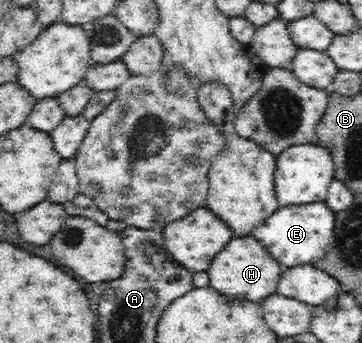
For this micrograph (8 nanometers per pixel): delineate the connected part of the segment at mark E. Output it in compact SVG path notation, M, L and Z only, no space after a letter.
M306 204L298 208L280 208L270 216L258 230L252 234L264 244L264 248L280 262L284 268L292 268L300 264L313 264L330 250L330 242L334 238L334 212L325 204Z

